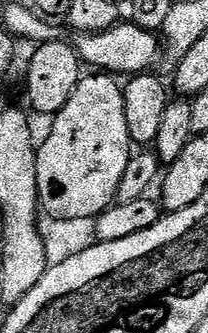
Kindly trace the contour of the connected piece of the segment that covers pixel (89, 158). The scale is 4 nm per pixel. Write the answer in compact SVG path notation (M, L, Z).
M88 74L81 78L78 89L74 89L70 101L66 101L64 108L51 120L52 128L49 129L44 143L42 139L36 153L38 193L45 216L58 219L95 219L96 216L107 211L109 207L113 206L118 193L118 185L122 181L122 173L126 173L126 165L132 160L134 154L130 129L126 129L123 86L111 74Z

